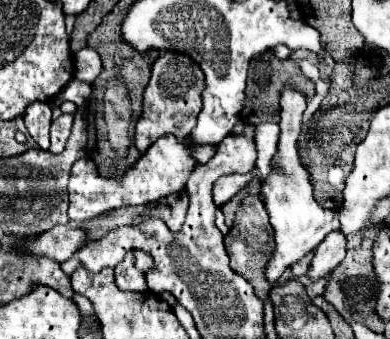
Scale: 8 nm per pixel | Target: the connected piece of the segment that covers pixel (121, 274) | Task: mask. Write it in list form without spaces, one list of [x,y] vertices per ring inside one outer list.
[[[130,254],[126,256],[126,262],[118,264],[114,270],[116,284],[121,290],[134,292],[149,290],[144,276],[134,268]]]

